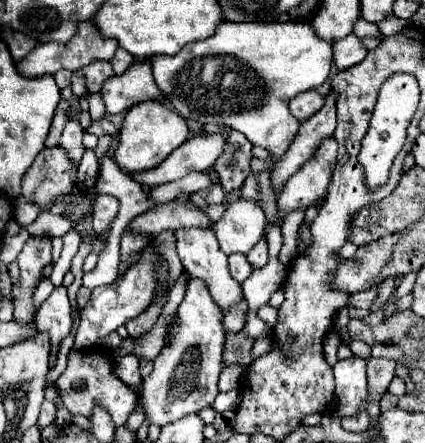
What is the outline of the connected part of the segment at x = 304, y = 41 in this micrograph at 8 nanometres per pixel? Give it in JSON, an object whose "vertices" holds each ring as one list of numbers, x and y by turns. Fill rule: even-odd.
{"vertices":[[293,20,291,22,239,22,239,24,221,22,219,28,215,28,213,36,209,36,207,40,191,42,175,56,153,56,153,58,147,58,147,62,153,68,157,88,163,92,163,96,169,100,169,104,183,118,195,120,199,124,217,124,217,126,235,128,241,134,245,134,245,138,251,140,251,144,257,144,257,146,269,150,271,164,275,164,275,160,279,160,279,156,283,156,283,152,287,152,287,148,291,146,291,140,295,138,295,132,299,130,299,122,289,112,289,100,303,90,321,86,327,80,331,62,333,62,333,52,331,52,331,42,319,40,319,36,313,32,313,28,307,22,293,22],[211,56,235,58,241,64,245,64,261,80,263,98,259,98,259,108,245,110,245,96,231,96,231,94,227,94,227,90,223,86,213,86,213,84,201,82,199,72,203,66,203,58,211,58]]}

